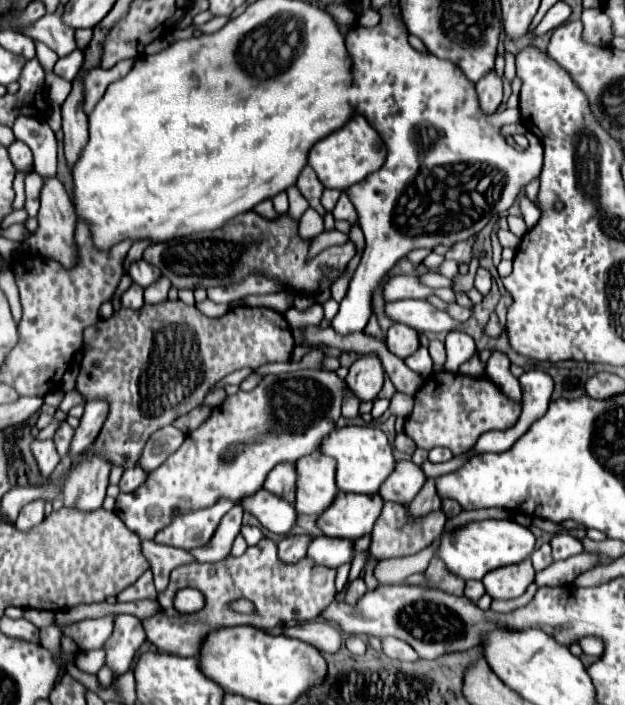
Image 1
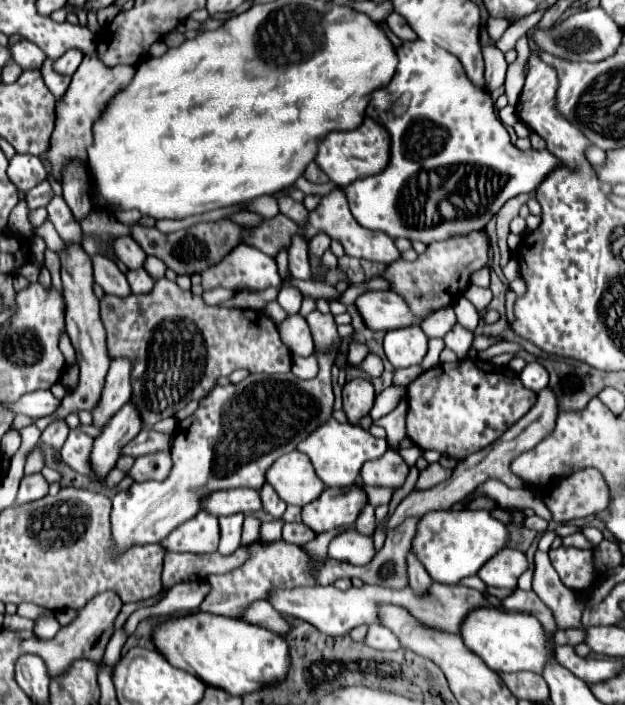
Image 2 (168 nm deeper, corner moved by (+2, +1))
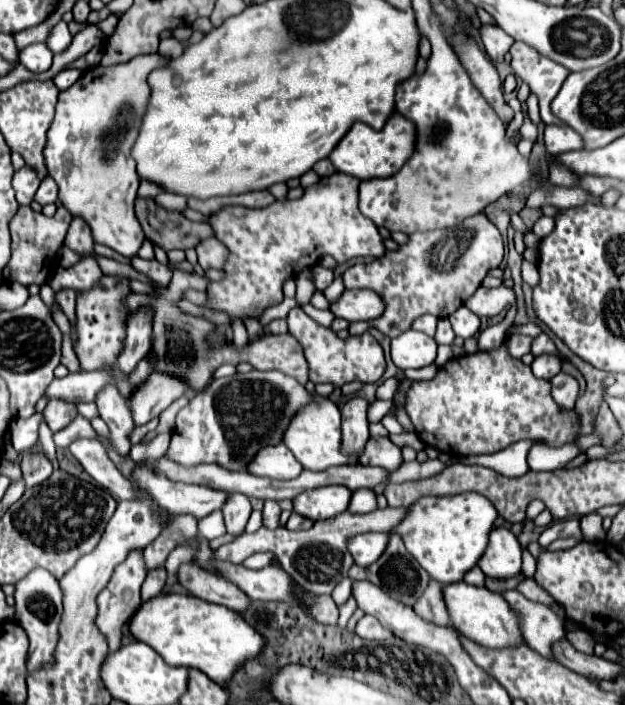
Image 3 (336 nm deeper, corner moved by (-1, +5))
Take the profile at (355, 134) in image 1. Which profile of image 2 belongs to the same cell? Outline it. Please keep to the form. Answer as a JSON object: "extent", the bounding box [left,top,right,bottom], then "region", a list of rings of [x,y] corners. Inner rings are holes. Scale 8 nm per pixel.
{"extent":[316,117,390,187],"region":[[[366,117],[358,129],[332,131],[328,139],[320,143],[316,155],[316,163],[320,165],[320,169],[340,187],[346,187],[356,179],[364,179],[374,173],[378,175],[388,165],[388,159],[390,159],[390,135],[378,121],[370,117]]]}

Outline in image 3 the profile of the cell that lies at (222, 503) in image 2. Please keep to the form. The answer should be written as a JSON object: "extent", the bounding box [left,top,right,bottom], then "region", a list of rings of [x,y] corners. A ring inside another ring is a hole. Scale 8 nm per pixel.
{"extent":[133,465,229,519],"region":[[[147,465],[135,467],[133,479],[135,483],[143,483],[143,487],[155,495],[155,501],[161,507],[167,507],[167,511],[173,515],[189,513],[199,519],[219,511],[229,497],[225,491],[217,491],[205,485],[171,483],[169,479],[163,479],[163,475],[155,475],[155,471],[151,471]]]}

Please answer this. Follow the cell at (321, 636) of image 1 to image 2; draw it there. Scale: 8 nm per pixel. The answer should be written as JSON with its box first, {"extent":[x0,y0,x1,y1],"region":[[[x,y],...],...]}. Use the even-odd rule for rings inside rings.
{"extent":[242,601,288,635],"region":[[[268,601],[252,603],[252,607],[248,607],[248,611],[242,615],[242,619],[252,625],[260,625],[268,631],[274,631],[278,635],[284,635],[288,631],[288,623]]]}

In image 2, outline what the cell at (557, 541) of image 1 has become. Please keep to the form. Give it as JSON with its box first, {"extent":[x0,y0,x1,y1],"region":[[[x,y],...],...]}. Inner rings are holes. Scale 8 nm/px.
{"extent":[550,547,598,591],"region":[[[558,547],[550,551],[550,561],[562,583],[572,591],[592,589],[598,581],[596,567],[592,567],[592,549],[582,551],[576,547]]]}

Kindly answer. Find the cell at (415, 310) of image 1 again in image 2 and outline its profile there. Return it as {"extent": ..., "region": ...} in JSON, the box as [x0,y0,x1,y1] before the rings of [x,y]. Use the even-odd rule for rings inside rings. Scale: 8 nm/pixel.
{"extent":[354,291,420,331],"region":[[[368,291],[360,295],[354,305],[364,325],[372,331],[390,331],[420,323],[420,319],[410,313],[406,301],[394,291]]]}

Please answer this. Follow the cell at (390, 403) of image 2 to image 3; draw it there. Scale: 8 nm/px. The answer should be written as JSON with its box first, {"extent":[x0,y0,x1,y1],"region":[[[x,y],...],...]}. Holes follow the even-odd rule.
{"extent":[367,399,393,423],"region":[[[381,399],[373,401],[373,403],[371,403],[371,407],[369,407],[369,411],[367,411],[369,421],[371,421],[371,423],[381,421],[381,419],[391,411],[391,403],[393,403],[393,401],[381,401]]]}

